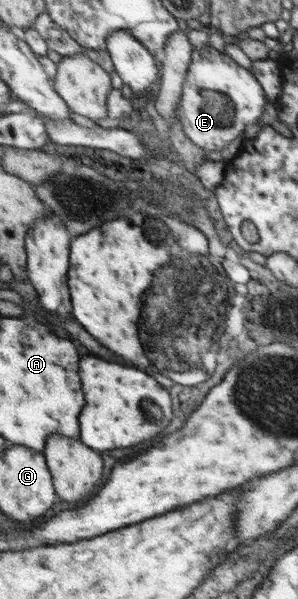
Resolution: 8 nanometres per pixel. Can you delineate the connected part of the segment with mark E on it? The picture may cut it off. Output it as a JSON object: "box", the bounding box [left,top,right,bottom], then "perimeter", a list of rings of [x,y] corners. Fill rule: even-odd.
{"box":[176,46,269,151],"perimeter":[[[211,46],[208,48],[194,47],[192,58],[193,61],[187,72],[181,101],[176,109],[177,117],[182,124],[186,137],[196,145],[205,151],[221,151],[223,147],[227,147],[227,143],[231,143],[239,135],[243,136],[243,131],[247,129],[247,125],[254,125],[258,119],[263,117],[269,97],[262,83],[255,77],[250,68],[241,67],[239,63],[232,61],[225,52],[221,53]]]}

